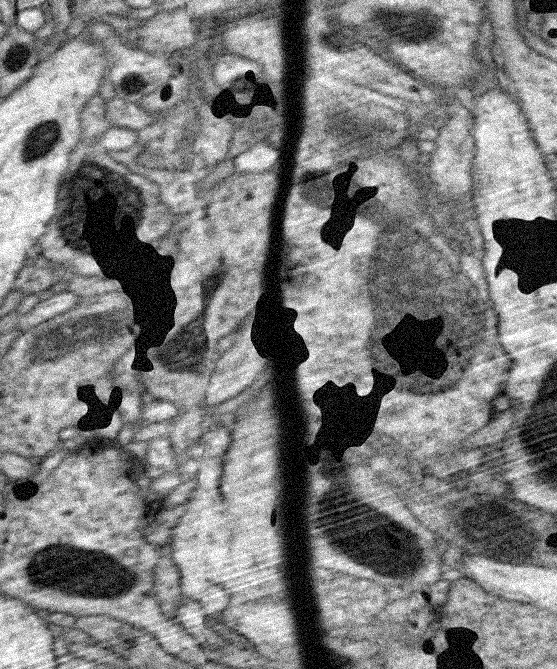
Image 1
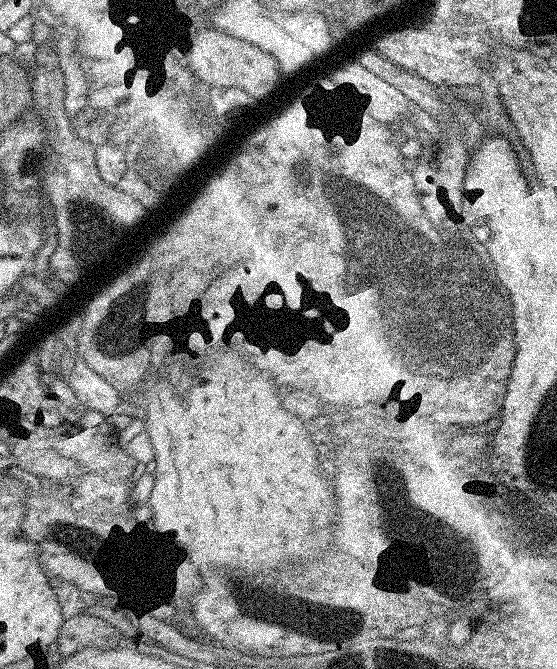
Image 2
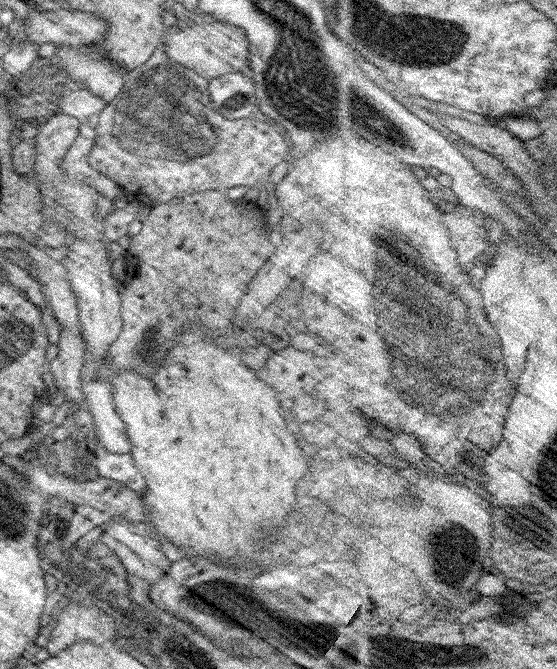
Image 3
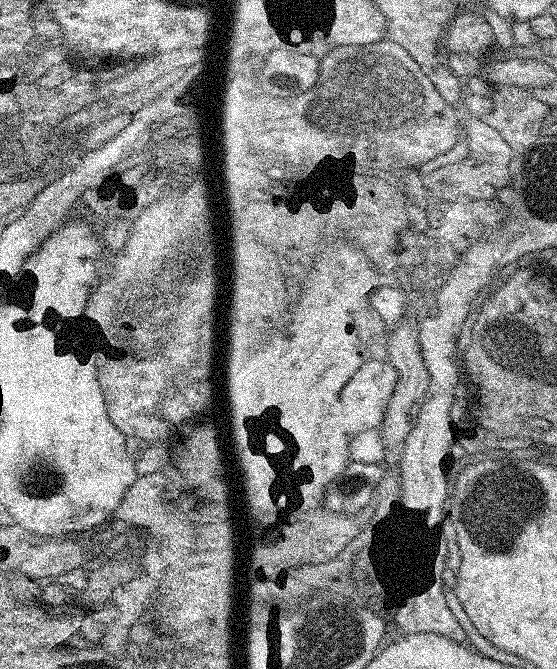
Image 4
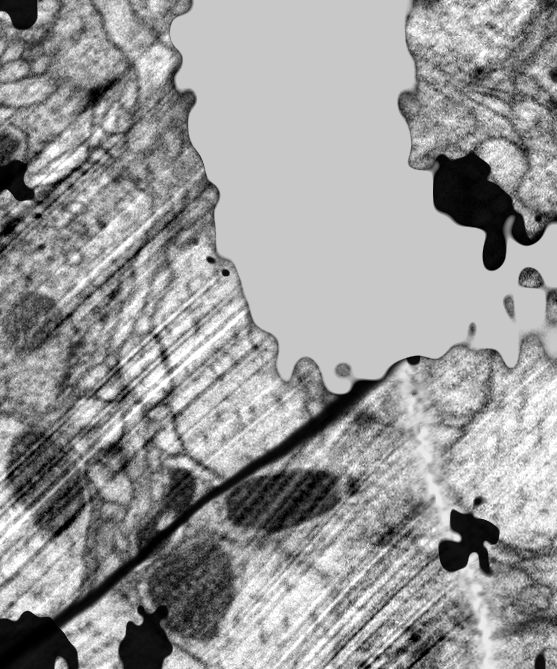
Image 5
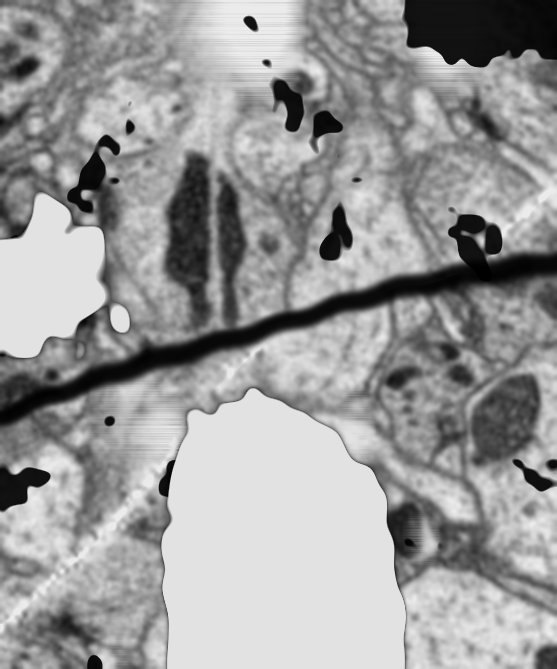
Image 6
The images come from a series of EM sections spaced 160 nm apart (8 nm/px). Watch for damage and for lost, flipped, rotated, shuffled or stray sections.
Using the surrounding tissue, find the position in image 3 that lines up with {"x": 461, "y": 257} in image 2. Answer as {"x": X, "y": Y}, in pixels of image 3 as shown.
{"x": 459, "y": 302}

